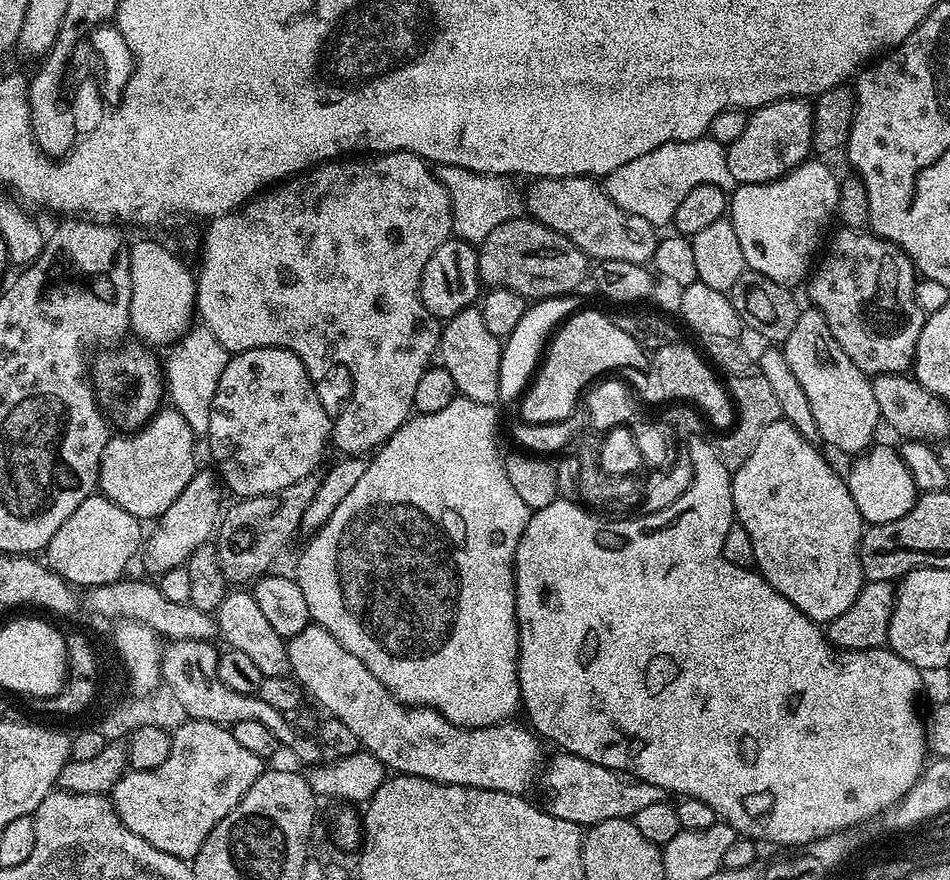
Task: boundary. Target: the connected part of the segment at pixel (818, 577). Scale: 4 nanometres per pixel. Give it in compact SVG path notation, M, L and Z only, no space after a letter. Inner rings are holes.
M783 418L770 422L756 443L751 445L748 457L740 469L732 472L732 511L735 519L750 534L754 545L755 567L782 598L790 598L806 618L827 626L845 610L850 610L864 585L864 571L860 565L860 540L865 523L850 498L848 481L828 465L828 460L811 440L802 438L794 426Z

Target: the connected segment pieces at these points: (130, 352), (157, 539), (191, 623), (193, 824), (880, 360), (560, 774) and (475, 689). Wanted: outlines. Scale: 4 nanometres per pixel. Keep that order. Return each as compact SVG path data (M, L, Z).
M140 347L101 351L104 353L90 364L90 383L100 411L120 430L135 430L147 424L155 413L161 411L160 399L164 400L166 396L161 361L156 361L147 352L147 347Z
M213 469L197 470L194 478L186 484L186 489L162 514L153 528L152 534L145 537L142 546L142 560L148 571L159 576L166 570L183 567L194 550L211 541L218 528L221 515L220 502L224 495L221 481Z
M121 578L112 584L103 584L87 589L82 596L82 604L96 616L105 616L111 622L133 620L150 626L161 637L173 640L207 640L217 639L216 622L213 613L198 610L193 604L170 602L155 583L147 584L144 580Z
M191 718L183 722L185 724L180 729L172 732L170 758L166 758L166 762L154 770L125 772L112 788L110 799L118 818L127 828L134 830L138 838L179 860L191 861L202 850L210 830L214 830L214 826L218 826L218 822L222 822L222 818L226 818L226 814L238 806L242 794L246 794L246 790L258 782L266 770L266 764L258 754L245 750L225 725Z
M841 227L839 231L840 233L829 242L828 249L826 249L826 244L826 247L823 249L823 252L825 251L824 257L822 257L822 252L814 271L811 273L810 279L807 281L806 289L808 288L808 296L812 299L809 300L811 307L817 308L824 315L826 326L830 326L830 334L838 342L838 346L842 346L842 350L846 350L846 358L850 358L850 362L854 362L854 366L858 366L858 370L862 370L869 377L890 374L891 372L907 373L912 367L912 353L916 350L918 334L922 334L922 326L926 319L925 309L920 309L920 304L916 301L918 273L915 266L912 265L912 259L901 248L891 244L889 240L884 240L880 236L873 234L871 231L845 227Z
M563 750L555 754L557 756L551 760L550 764L545 765L542 784L544 780L547 811L558 818L566 818L566 822L591 826L598 822L606 822L610 818L627 820L636 816L638 810L642 810L645 806L666 799L663 790L658 786L650 786L650 782L631 779L606 766L598 766L598 762L578 758Z
M457 394L454 402L450 402L450 406L445 406L444 409L438 410L434 414L413 415L385 444L375 449L374 455L368 460L366 474L362 474L362 478L358 478L354 490L350 490L350 494L346 494L343 502L338 502L338 510L334 510L334 514L330 514L327 522L305 543L308 545L305 546L304 553L301 554L300 561L296 564L296 572L294 571L294 579L298 582L302 595L306 598L311 623L321 624L326 631L334 634L334 638L338 638L338 642L342 642L342 646L346 646L346 650L350 650L350 654L354 654L354 658L358 658L358 662L362 662L362 666L366 666L366 670L370 670L370 674L374 674L374 678L378 678L378 682L382 682L382 686L386 686L386 690L390 690L390 694L394 694L396 700L401 700L404 704L410 704L417 708L432 708L462 728L489 728L492 724L503 724L511 717L508 715L515 708L517 711L521 707L520 687L516 673L517 638L519 636L516 629L516 551L518 550L518 542L526 530L530 509L526 506L526 502L522 502L521 496L514 491L514 486L510 486L510 478L506 478L504 456L502 451L500 452L499 446L496 445L496 410L491 404L474 402L470 398Z

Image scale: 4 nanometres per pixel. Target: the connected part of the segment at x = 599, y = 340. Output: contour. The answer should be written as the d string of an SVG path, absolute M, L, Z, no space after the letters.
M577 311L569 316L563 324L559 325L551 337L550 343L547 345L546 351L543 353L535 371L535 375L519 401L519 419L532 424L552 423L566 419L577 410L586 389L597 378L603 377L605 374L615 373L612 372L615 368L647 369L649 364L650 356L646 349L638 342L634 342L634 338L630 338L630 334L624 333L615 319L611 320L610 317L603 316L600 312Z

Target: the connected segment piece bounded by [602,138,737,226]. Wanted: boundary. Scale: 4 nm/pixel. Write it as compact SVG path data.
M711 138L658 146L658 150L650 150L650 154L642 154L642 158L626 162L626 166L618 166L618 170L606 177L602 187L622 210L638 214L638 218L646 218L646 222L654 226L668 226L682 198L686 198L694 186L707 184L718 186L726 193L731 193L737 187L734 174L730 174L727 147Z

